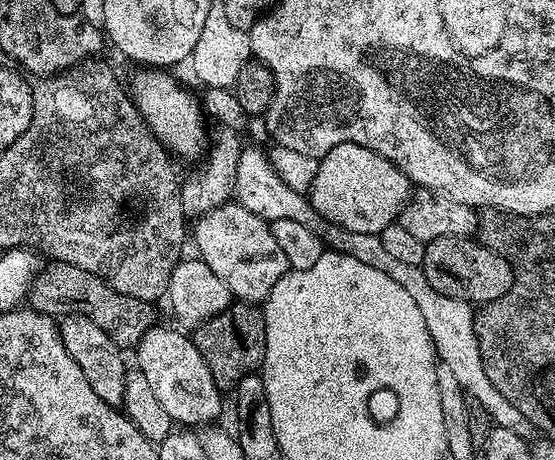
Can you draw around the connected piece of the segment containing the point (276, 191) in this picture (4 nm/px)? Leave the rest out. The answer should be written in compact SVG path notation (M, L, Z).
M261 147L254 152L254 164L242 164L242 184L236 182L234 196L237 203L244 206L244 210L256 214L262 220L300 222L300 226L308 226L312 234L322 239L323 245L329 251L348 254L350 259L364 262L368 268L384 270L384 274L388 274L392 282L404 286L404 290L412 294L414 308L420 310L422 324L428 326L433 355L441 364L452 369L452 375L456 377L456 382L460 382L462 391L467 396L476 398L476 402L480 402L480 406L488 410L491 421L497 427L507 428L525 437L531 435L532 429L524 414L520 414L520 410L516 410L516 406L512 406L512 402L508 402L508 398L504 398L504 394L500 394L500 390L496 390L496 386L488 382L488 374L484 374L484 362L480 358L480 346L474 329L475 309L471 304L456 298L448 298L448 294L440 294L440 290L435 290L432 282L424 278L419 265L395 258L384 247L381 235L356 234L352 230L344 230L344 226L328 222L311 206L309 199L303 193L292 190L284 182L284 178L276 174L276 170L270 164L269 155Z

